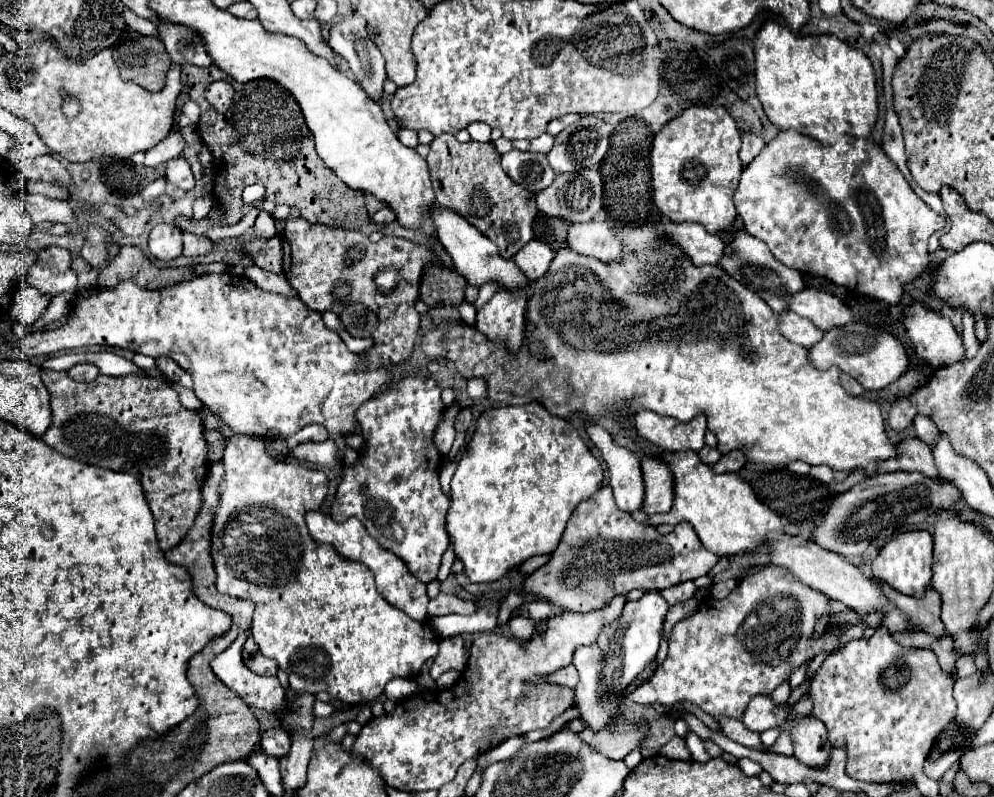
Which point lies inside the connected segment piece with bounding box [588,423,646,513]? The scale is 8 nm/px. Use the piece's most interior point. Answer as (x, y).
(626, 479)

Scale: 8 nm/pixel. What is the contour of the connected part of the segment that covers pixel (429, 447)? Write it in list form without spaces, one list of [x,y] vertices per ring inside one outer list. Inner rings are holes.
[[[406,377],[386,391],[370,399],[358,409],[360,433],[366,439],[366,449],[360,453],[360,459],[354,467],[344,465],[344,477],[338,485],[336,497],[332,501],[332,519],[346,521],[348,517],[358,517],[366,531],[388,551],[398,555],[416,579],[428,583],[436,579],[438,567],[442,561],[442,553],[446,551],[450,537],[446,535],[446,511],[448,497],[442,493],[438,483],[438,467],[442,463],[442,455],[434,447],[434,431],[442,421],[444,403],[440,399],[440,387],[432,379],[422,377]]]

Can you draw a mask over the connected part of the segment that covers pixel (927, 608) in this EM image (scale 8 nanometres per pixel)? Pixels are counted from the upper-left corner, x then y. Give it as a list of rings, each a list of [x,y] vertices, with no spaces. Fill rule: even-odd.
[[[884,585],[882,591],[886,591],[886,599],[890,599],[890,603],[894,603],[894,607],[898,607],[904,615],[910,615],[910,623],[918,623],[918,631],[932,635],[932,637],[946,635],[946,627],[940,619],[942,597],[932,587],[926,591],[926,595],[922,599],[902,595],[894,589],[890,589],[888,585]]]

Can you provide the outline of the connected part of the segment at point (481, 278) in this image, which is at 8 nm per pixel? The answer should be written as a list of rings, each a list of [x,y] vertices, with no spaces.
[[[436,203],[436,207],[432,207],[428,211],[432,223],[436,225],[438,231],[438,239],[442,241],[446,253],[452,257],[456,271],[470,283],[470,285],[482,285],[486,281],[500,281],[502,287],[506,289],[514,289],[514,287],[522,287],[528,285],[528,279],[522,275],[522,271],[514,265],[514,261],[506,261],[498,255],[498,247],[494,243],[490,243],[490,239],[486,239],[474,225],[470,225],[466,219],[462,219],[462,215],[452,213],[448,207],[442,207]]]

